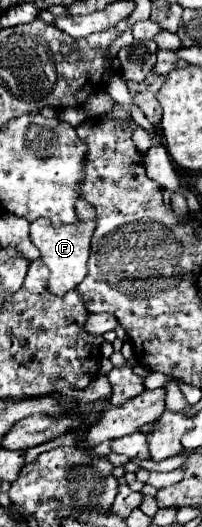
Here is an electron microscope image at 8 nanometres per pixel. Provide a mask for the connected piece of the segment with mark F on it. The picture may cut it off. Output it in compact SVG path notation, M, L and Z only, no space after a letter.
M76 199L76 215L80 219L80 223L76 225L64 225L64 227L50 227L48 219L36 219L30 223L30 241L36 245L36 249L40 251L40 261L50 269L52 279L48 281L48 291L52 291L54 295L64 295L66 291L76 289L78 283L82 283L82 279L88 273L88 255L90 255L90 237L94 231L94 207L84 201L84 199Z

